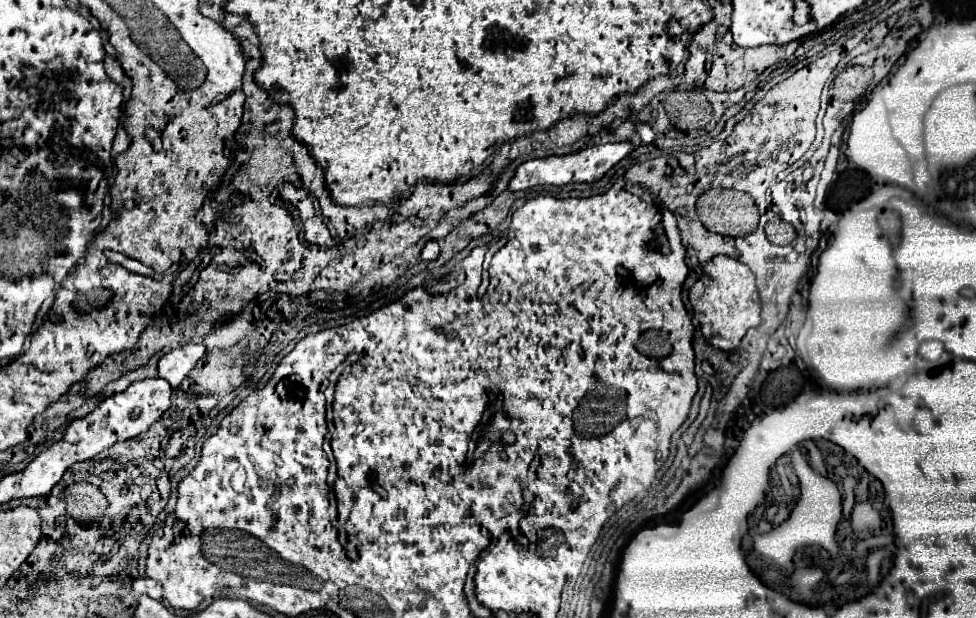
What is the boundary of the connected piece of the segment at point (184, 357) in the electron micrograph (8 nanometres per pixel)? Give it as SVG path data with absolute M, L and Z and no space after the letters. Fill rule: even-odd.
M186 343L180 349L164 353L158 361L158 375L166 379L172 385L172 389L178 389L182 379L190 373L190 369L194 369L204 351L206 351L204 345Z

